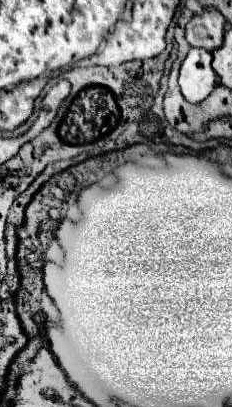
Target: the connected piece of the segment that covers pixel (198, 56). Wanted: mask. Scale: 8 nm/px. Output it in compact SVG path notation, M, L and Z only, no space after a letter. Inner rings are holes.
M190 48L188 56L182 62L178 82L182 88L182 96L192 104L202 102L216 86L216 74L210 62L212 54L202 48Z

